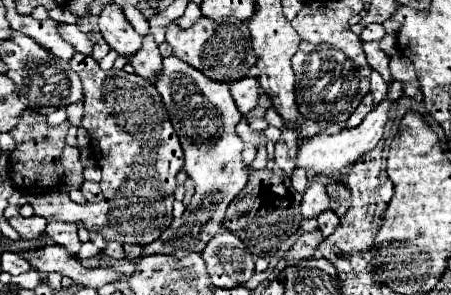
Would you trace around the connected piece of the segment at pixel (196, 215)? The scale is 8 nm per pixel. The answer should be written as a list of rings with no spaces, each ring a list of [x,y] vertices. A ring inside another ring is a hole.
[[[175,55],[163,59],[163,73],[155,81],[157,91],[169,111],[171,123],[183,145],[185,173],[195,181],[197,189],[185,215],[175,225],[205,225],[207,221],[219,221],[229,203],[241,193],[247,183],[249,167],[241,161],[243,141],[235,133],[235,125],[241,121],[241,111],[235,107],[229,85],[211,81],[195,67],[177,59]]]

